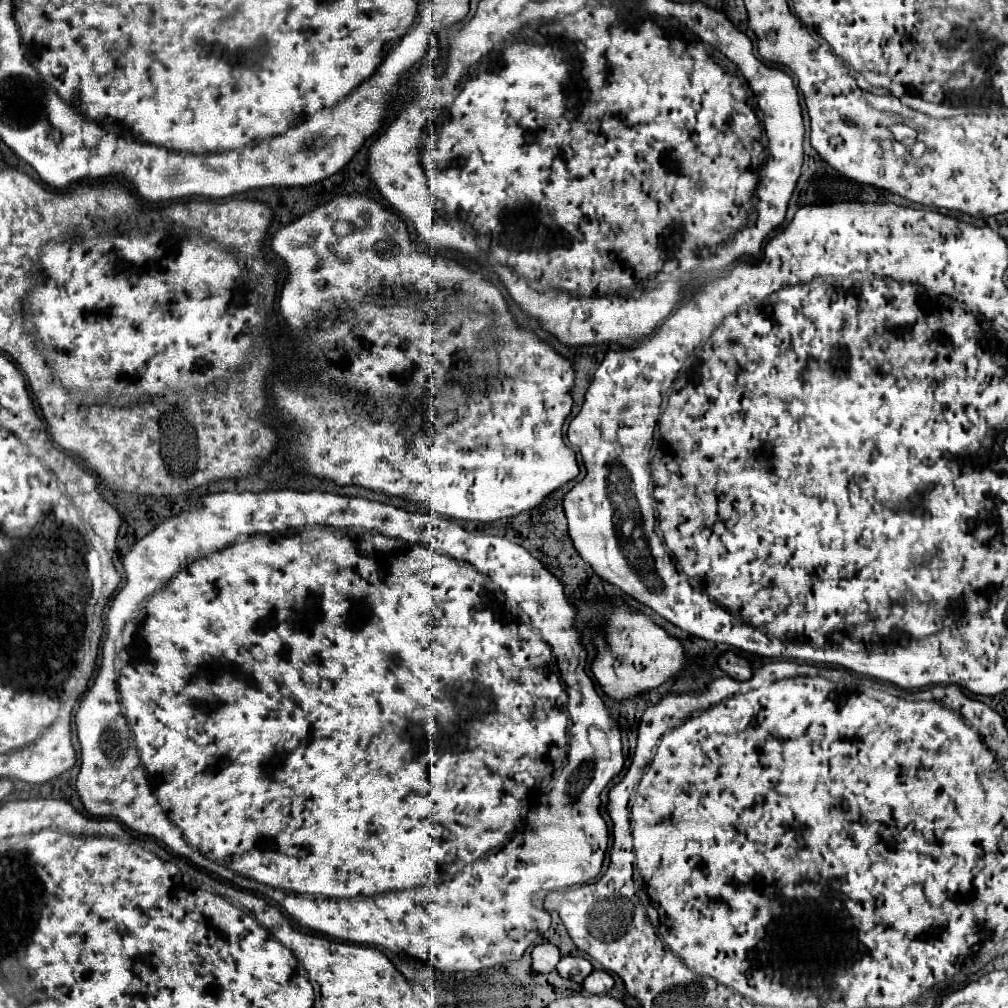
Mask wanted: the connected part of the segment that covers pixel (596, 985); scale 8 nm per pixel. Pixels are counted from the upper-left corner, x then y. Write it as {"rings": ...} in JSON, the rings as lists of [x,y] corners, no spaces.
{"rings":[[[593,970],[585,982],[583,982],[583,988],[589,992],[589,994],[607,994],[611,988],[613,988],[613,978],[609,972],[605,970]]]}

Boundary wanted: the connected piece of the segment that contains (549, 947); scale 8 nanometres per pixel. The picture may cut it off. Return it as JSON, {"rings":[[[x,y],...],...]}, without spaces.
{"rings":[[[543,942],[543,944],[537,944],[533,948],[531,958],[533,958],[533,968],[537,972],[553,972],[561,960],[561,954],[559,954],[557,946]]]}

